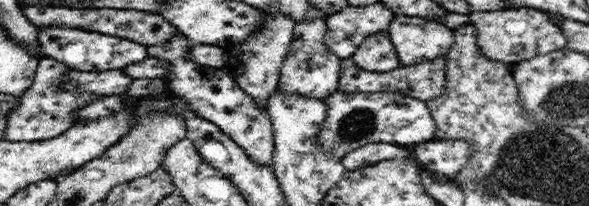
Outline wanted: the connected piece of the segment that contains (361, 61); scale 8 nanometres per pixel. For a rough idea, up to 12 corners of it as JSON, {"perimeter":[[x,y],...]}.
{"perimeter":[[386,31],[368,35],[353,53],[360,69],[401,65]]}

